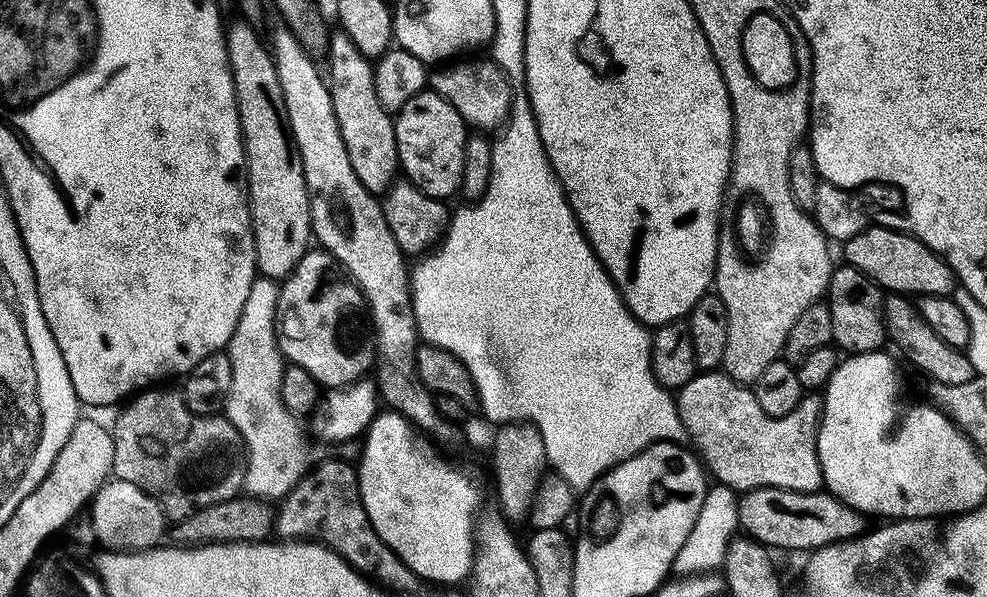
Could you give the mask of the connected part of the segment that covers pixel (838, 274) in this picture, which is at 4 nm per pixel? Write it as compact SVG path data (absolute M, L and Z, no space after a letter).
M847 262L837 263L832 271L830 291L838 308L838 337L841 345L849 352L875 352L883 349L884 343L892 340L890 330L889 289L878 278L858 270L858 266Z

